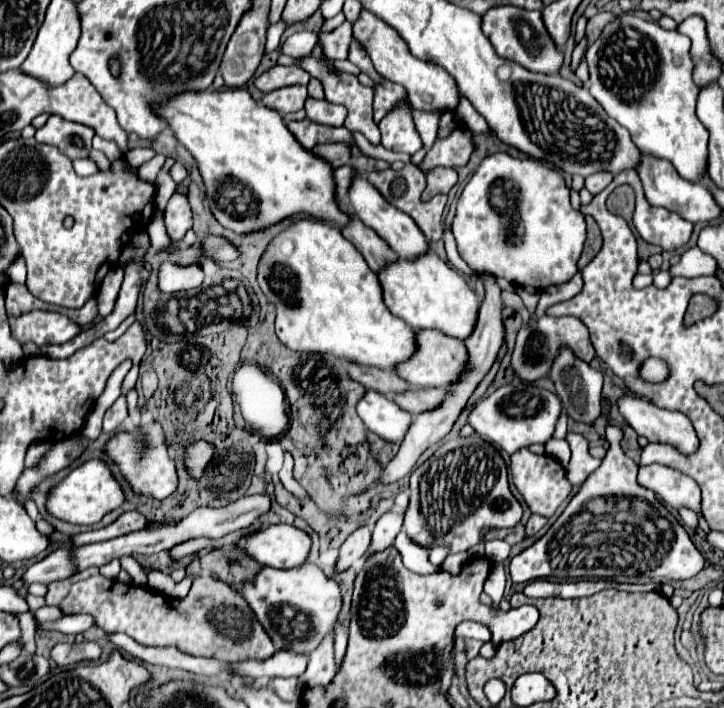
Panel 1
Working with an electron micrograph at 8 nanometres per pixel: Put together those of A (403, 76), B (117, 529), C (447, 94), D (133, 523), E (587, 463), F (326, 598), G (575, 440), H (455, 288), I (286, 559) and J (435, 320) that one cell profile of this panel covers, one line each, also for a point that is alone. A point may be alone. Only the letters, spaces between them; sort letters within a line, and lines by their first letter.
A C
B D
E G
F
H J
I

